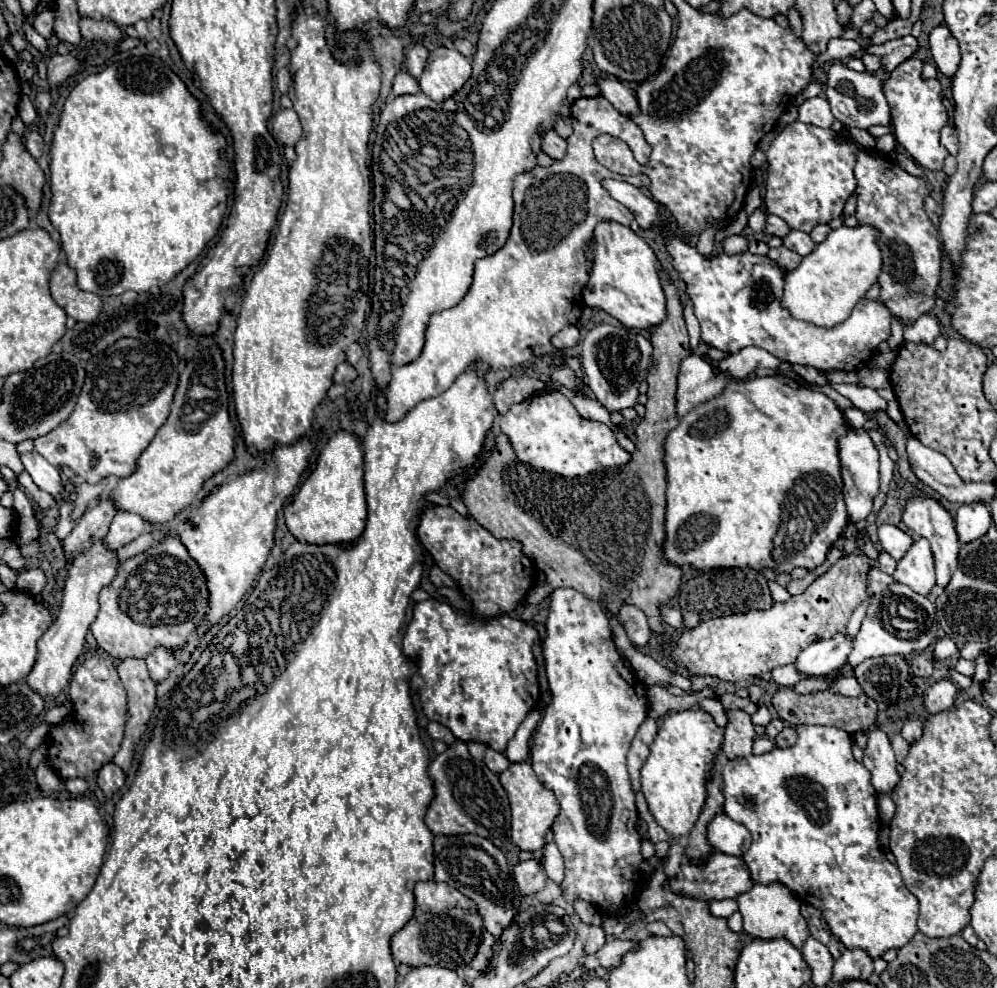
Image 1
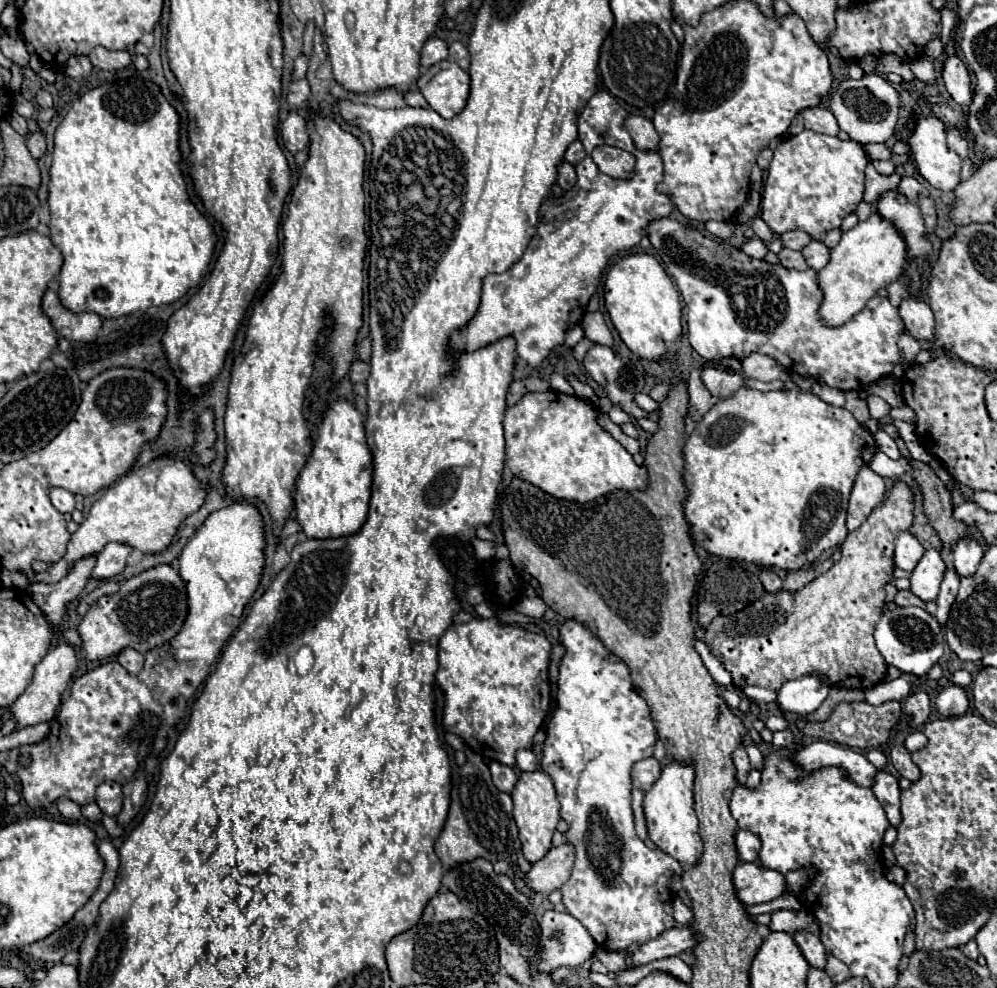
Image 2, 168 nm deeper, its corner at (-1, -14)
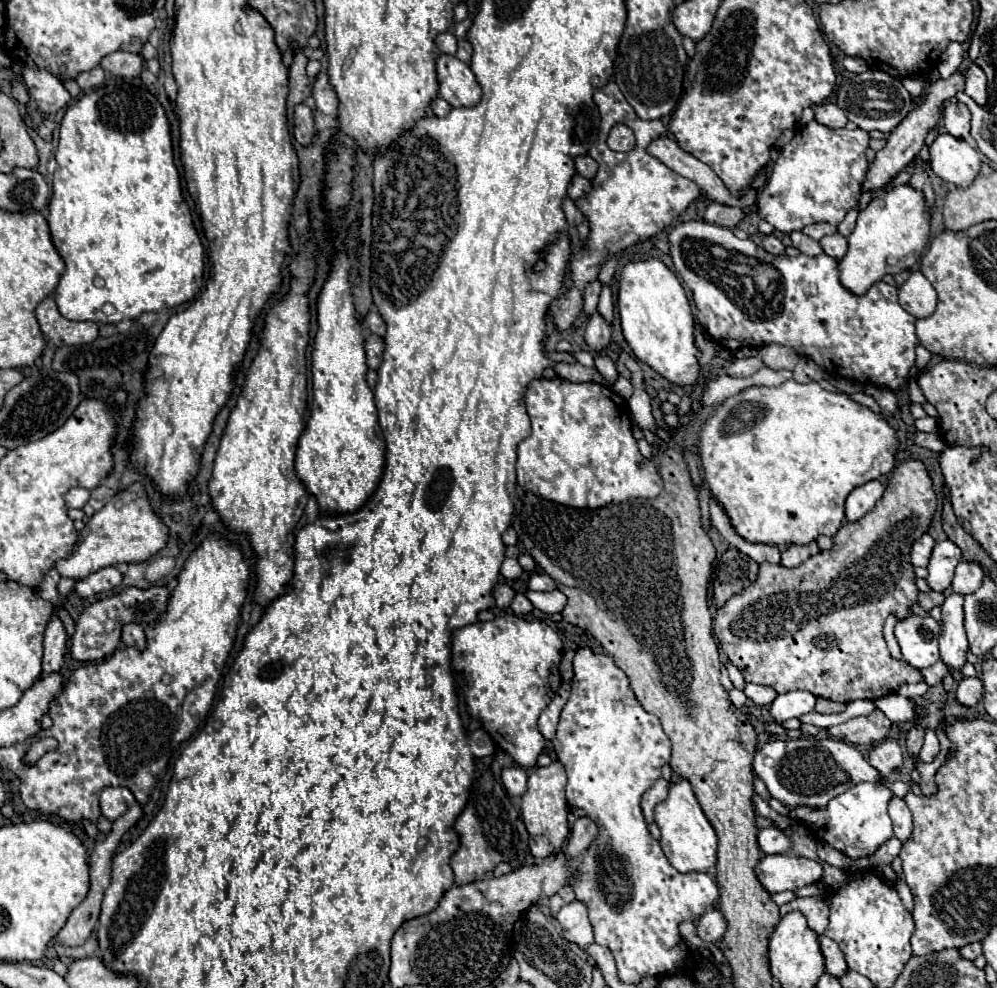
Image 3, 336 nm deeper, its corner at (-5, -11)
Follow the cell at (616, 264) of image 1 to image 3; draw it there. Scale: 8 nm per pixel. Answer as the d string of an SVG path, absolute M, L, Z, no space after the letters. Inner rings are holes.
M646 259L646 261L630 261L622 267L618 277L618 311L622 321L622 333L630 349L634 351L636 359L648 363L654 371L666 377L670 383L676 385L692 385L698 379L698 349L694 347L694 319L688 297L678 281L678 277L660 261L660 259Z

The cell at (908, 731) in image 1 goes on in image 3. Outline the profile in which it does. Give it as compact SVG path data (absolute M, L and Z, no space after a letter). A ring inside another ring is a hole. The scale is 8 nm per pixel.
M928 729L918 759L920 759L920 761L932 761L932 759L938 755L938 751L940 751L940 747L938 747L938 737L936 737L936 733L934 733L932 729Z

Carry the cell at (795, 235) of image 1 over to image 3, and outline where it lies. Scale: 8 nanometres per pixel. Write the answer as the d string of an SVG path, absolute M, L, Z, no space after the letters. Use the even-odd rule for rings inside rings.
M834 233L834 235L822 237L822 239L820 239L820 247L822 247L822 251L824 251L828 257L834 257L834 259L840 261L840 259L846 255L848 241L846 241L846 237L842 237L840 233Z

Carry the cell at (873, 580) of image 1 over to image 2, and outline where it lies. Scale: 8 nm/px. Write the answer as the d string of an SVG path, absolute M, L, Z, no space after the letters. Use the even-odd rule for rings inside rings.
M900 590L898 594L896 594L896 600L894 600L898 606L920 606L920 608L926 608L926 602L924 600L920 600L918 596L914 596L912 592L908 592L908 590Z

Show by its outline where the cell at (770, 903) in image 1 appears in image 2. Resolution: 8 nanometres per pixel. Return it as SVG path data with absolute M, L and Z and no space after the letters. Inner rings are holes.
M796 932L794 940L800 946L802 954L806 956L808 964L812 968L824 970L824 966L826 966L826 950L824 950L820 938L816 934L810 934L810 932Z

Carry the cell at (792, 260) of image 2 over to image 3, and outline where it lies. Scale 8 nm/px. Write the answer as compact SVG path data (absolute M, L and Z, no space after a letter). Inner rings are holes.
M794 231L794 233L790 235L790 239L792 239L792 247L796 247L800 253L804 253L804 255L808 255L808 257L816 257L816 255L822 253L818 241L806 237L806 235L800 233L800 231Z

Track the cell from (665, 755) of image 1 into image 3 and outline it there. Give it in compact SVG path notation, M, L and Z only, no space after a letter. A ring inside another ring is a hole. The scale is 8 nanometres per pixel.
M688 779L670 783L668 797L660 801L654 809L654 821L662 833L660 845L668 861L682 873L688 871L708 871L716 865L716 833L708 819L704 817Z

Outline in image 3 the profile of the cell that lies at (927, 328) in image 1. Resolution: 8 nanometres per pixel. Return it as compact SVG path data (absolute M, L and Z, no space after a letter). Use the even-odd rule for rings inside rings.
M912 271L910 279L898 287L898 299L902 309L916 319L930 317L936 309L936 291L920 271Z

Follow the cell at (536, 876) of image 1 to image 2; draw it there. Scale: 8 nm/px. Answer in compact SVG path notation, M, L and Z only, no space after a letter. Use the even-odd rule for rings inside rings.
M570 842L554 846L542 860L532 864L532 870L526 874L526 884L536 892L546 894L558 890L570 878L574 854L576 850Z

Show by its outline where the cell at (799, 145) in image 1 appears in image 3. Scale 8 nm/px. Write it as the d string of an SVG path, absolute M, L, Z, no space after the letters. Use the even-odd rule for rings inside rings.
M818 121L804 125L774 161L772 175L756 199L758 215L780 233L800 231L806 225L822 221L838 225L858 205L862 195L862 181L868 169L868 141L870 135L862 129L830 129Z

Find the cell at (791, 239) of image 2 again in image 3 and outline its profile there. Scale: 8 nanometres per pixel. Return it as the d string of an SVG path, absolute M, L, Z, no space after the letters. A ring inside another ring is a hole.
M814 223L814 225L808 225L806 229L802 229L802 233L806 233L814 241L820 241L824 235L834 235L836 227L830 223Z

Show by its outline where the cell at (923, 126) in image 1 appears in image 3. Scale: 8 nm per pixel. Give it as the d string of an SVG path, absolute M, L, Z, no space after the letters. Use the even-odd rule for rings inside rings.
M940 133L930 145L930 167L948 183L968 187L980 175L980 153L950 133Z

